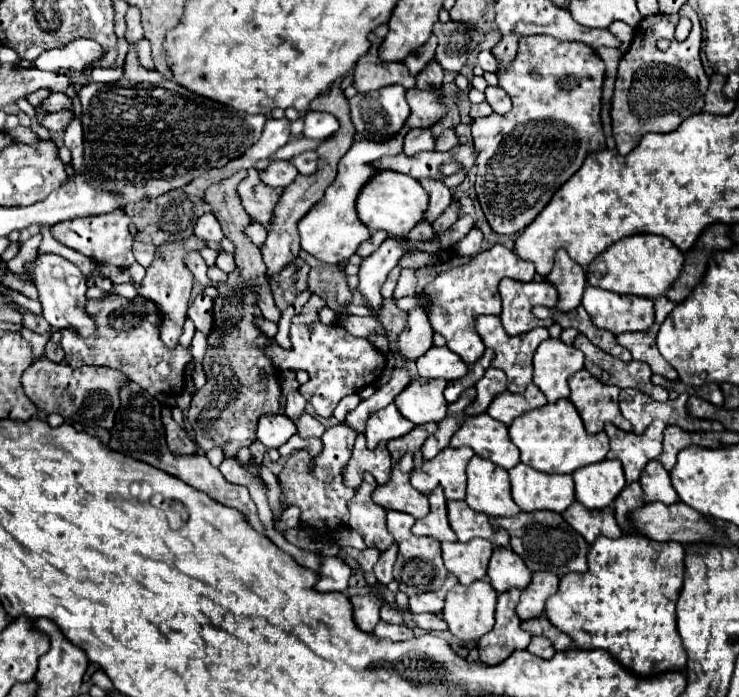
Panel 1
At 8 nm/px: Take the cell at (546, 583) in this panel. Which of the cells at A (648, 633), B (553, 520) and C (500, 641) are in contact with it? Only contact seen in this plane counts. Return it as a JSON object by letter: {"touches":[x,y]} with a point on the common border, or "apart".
{"A":{"touches":[551,595]},"B":{"touches":[548,571]},"C":{"touches":[516,605]}}

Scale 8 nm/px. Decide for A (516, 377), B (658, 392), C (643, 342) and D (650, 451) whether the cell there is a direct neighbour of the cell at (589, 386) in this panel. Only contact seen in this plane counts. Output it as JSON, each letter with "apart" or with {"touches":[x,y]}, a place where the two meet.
{"A":"apart","B":{"touches":[599,380]},"C":"apart","D":{"touches":[616,426]}}

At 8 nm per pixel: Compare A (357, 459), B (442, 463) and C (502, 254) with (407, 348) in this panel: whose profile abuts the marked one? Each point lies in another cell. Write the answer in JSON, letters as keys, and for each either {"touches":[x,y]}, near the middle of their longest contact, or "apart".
{"A":"apart","B":"apart","C":{"touches":[428,311]}}

